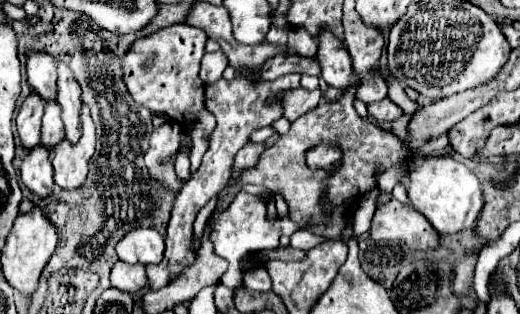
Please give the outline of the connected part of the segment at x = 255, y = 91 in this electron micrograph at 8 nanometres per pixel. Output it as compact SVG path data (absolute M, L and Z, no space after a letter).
M290 73L284 77L278 77L274 81L251 82L242 77L235 77L232 81L220 79L216 83L206 85L206 107L210 113L214 113L218 125L210 137L210 149L202 157L202 165L198 171L190 177L190 181L184 183L180 195L176 197L172 211L170 211L170 221L166 227L166 251L164 259L158 265L146 265L146 275L148 275L148 285L150 289L160 289L166 287L172 279L180 275L180 271L194 261L194 251L190 251L190 237L192 237L192 223L198 215L198 211L204 207L204 203L222 191L230 177L230 169L234 163L234 155L242 145L248 143L250 133L262 127L272 125L278 121L284 113L282 109L282 95L298 89L300 87L300 75Z

